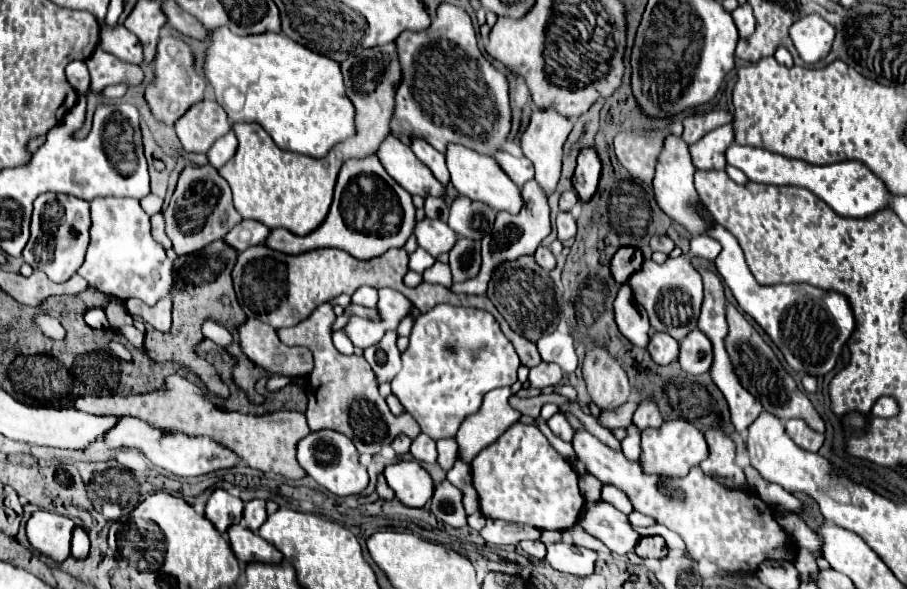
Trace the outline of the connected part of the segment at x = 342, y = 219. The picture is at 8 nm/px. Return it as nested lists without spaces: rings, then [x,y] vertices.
[[[373,153],[369,157],[347,159],[343,163],[339,177],[337,177],[335,197],[333,197],[329,215],[315,231],[299,237],[299,235],[289,233],[287,229],[273,229],[269,241],[265,241],[265,243],[271,249],[283,251],[283,253],[305,253],[305,251],[313,251],[313,249],[321,249],[321,247],[337,247],[337,249],[347,251],[349,255],[353,255],[357,259],[373,259],[391,247],[403,247],[405,241],[409,239],[409,235],[413,233],[413,227],[415,227],[415,205],[411,201],[411,195],[405,189],[401,189],[401,185],[397,185],[397,181],[393,181],[389,177],[389,173],[381,165],[379,157]]]

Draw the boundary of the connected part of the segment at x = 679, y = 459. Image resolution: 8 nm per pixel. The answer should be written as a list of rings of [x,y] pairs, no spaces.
[[[685,419],[663,421],[657,429],[645,429],[641,433],[641,457],[639,463],[645,473],[657,473],[663,477],[685,477],[691,467],[699,465],[709,457],[705,435],[693,423]]]

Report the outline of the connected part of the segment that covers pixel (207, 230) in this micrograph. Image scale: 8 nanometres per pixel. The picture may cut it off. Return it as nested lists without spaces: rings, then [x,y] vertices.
[[[213,165],[185,167],[179,173],[179,181],[171,203],[163,213],[167,223],[167,235],[173,241],[173,249],[177,255],[189,255],[193,251],[203,249],[215,239],[223,239],[241,221],[241,215],[233,207],[231,189],[227,181],[219,175],[219,171]]]

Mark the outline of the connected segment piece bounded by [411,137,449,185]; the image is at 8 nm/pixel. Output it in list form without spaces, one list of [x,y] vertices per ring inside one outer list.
[[[413,137],[411,139],[411,149],[413,153],[435,173],[435,177],[447,185],[449,183],[449,171],[447,171],[447,165],[445,165],[445,155],[439,153],[437,149],[433,149],[425,139],[421,137]]]

